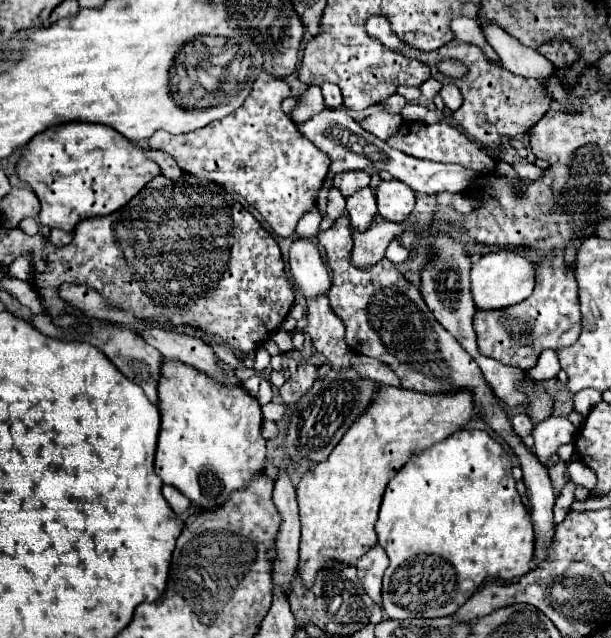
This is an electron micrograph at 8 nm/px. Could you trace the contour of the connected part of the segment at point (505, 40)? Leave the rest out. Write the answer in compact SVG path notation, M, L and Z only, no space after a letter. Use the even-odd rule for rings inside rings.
M486 22L480 24L486 42L498 52L502 66L514 74L520 74L524 78L540 78L548 80L554 72L554 66L540 56L536 50L520 44L516 38L512 38L508 32L504 32L498 24Z

